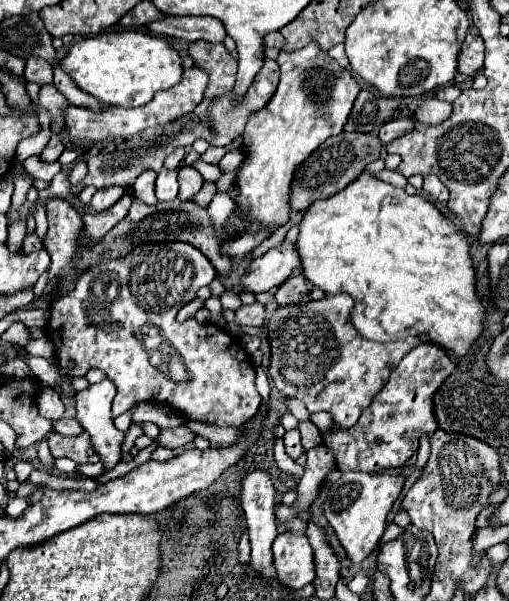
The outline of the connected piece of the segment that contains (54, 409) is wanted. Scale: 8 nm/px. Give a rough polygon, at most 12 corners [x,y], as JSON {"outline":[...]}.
{"outline":[[55,388],[39,392],[39,414],[59,420],[63,402]]}

